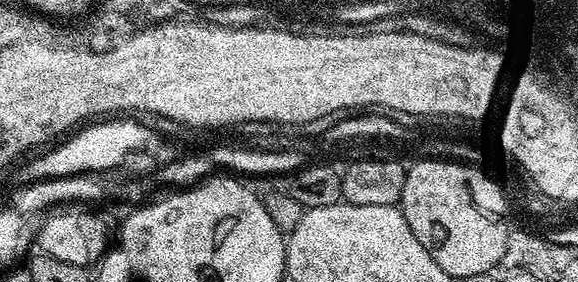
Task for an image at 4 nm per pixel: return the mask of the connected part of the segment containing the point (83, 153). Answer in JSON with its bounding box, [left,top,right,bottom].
[17,119,153,183]

